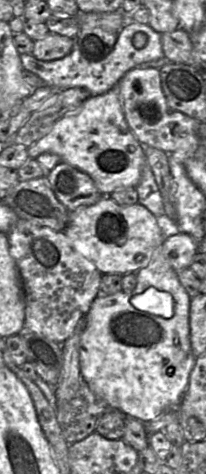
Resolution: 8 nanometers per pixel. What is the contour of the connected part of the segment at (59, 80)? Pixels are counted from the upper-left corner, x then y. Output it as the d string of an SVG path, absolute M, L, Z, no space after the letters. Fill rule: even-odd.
M127 16L127 24L119 31L114 48L100 61L88 60L76 46L74 46L69 54L61 59L42 61L31 54L21 54L20 60L25 70L36 74L47 86L57 89L83 88L91 96L96 96L105 94L117 86L129 70L147 62L157 61L163 57L161 34L154 31L149 24L135 22L131 20L130 16ZM139 32L146 34L147 43L143 48L136 49L133 46L132 39Z

